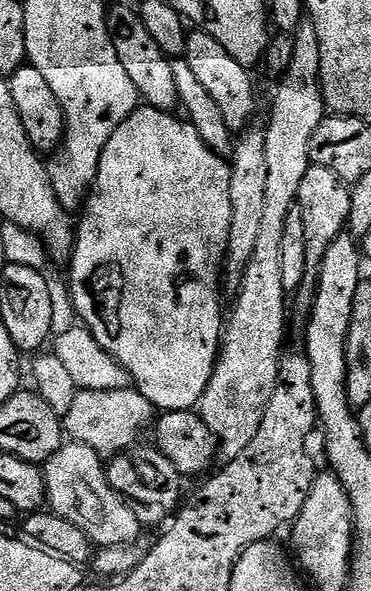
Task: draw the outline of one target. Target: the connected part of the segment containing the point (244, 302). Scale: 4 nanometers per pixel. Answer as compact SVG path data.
M303 21L293 33L293 57L290 58L286 71L278 76L279 84L276 85L275 96L271 99L271 116L265 119L265 166L269 172L269 182L265 184L265 209L261 216L257 245L253 248L253 257L249 257L249 265L243 274L243 283L234 296L236 299L231 311L229 307L215 368L205 393L199 398L197 408L205 425L219 440L222 454L227 454L228 460L237 458L245 449L245 445L253 441L253 433L257 433L261 417L265 417L269 397L273 397L273 389L277 385L279 360L285 351L283 338L287 335L287 311L289 315L289 293L283 288L281 281L281 240L285 235L285 221L299 198L301 177L305 177L308 167L312 166L309 137L313 137L313 129L317 129L317 125L321 125L325 117L320 73L321 41L317 41L315 26L310 21Z

